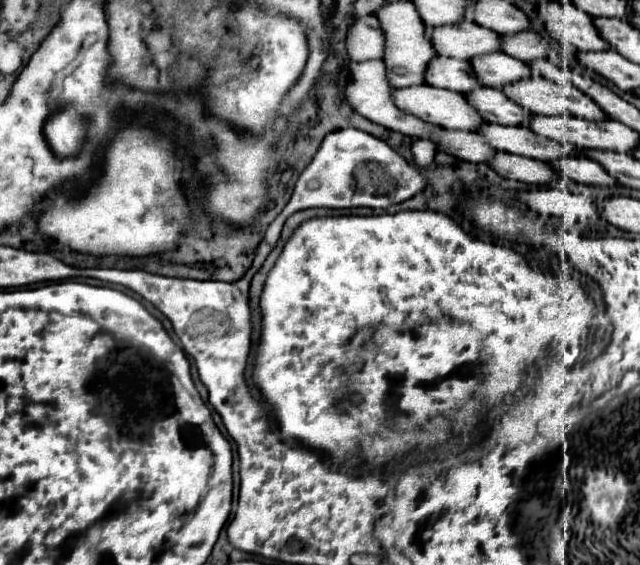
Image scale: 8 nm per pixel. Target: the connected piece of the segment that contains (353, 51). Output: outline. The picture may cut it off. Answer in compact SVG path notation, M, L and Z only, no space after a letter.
M356 16L348 32L346 50L350 60L362 62L370 58L384 58L384 34L376 16Z

